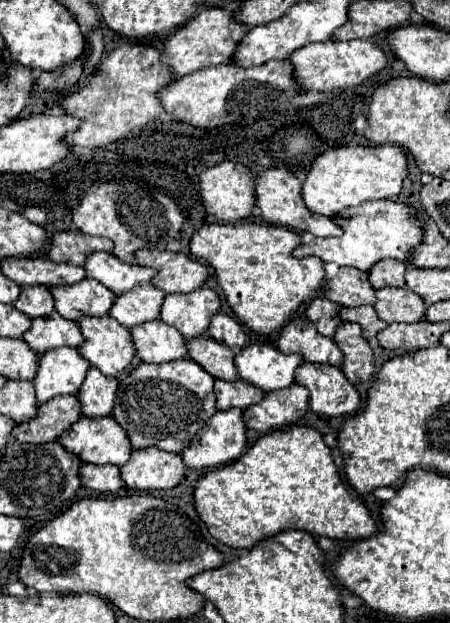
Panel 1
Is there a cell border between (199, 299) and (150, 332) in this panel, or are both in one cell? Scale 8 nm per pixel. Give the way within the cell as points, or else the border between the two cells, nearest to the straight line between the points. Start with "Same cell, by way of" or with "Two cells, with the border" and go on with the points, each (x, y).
Two cells, with the border (160, 319), (163, 323), (169, 324), (170, 326), (177, 328), (184, 335), (184, 338), (186, 338), (187, 341)

